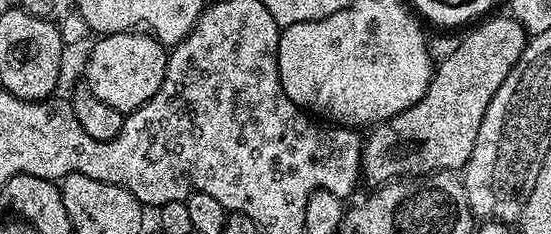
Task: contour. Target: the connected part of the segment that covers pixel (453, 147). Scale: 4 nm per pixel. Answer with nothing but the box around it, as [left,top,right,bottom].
[361,16,529,186]

